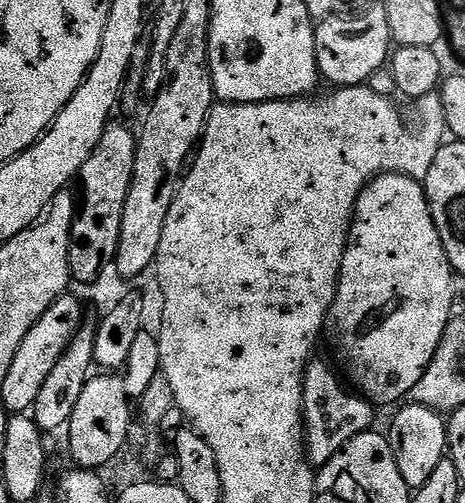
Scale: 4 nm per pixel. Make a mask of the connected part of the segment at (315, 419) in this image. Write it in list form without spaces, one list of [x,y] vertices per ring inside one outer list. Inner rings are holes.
[[[318,359],[311,360],[302,376],[302,423],[306,456],[314,467],[327,465],[349,441],[356,439],[356,435],[367,432],[373,426],[370,424],[374,421],[375,406],[347,388],[343,378],[339,377]]]

